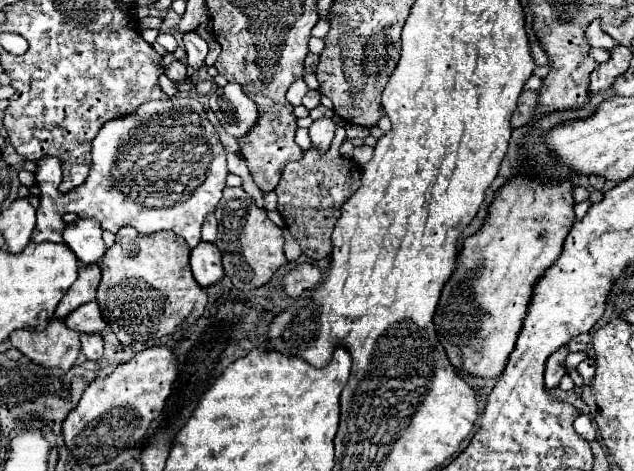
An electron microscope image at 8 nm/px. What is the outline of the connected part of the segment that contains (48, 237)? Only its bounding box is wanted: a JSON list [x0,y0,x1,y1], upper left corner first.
[31,95,229,249]

